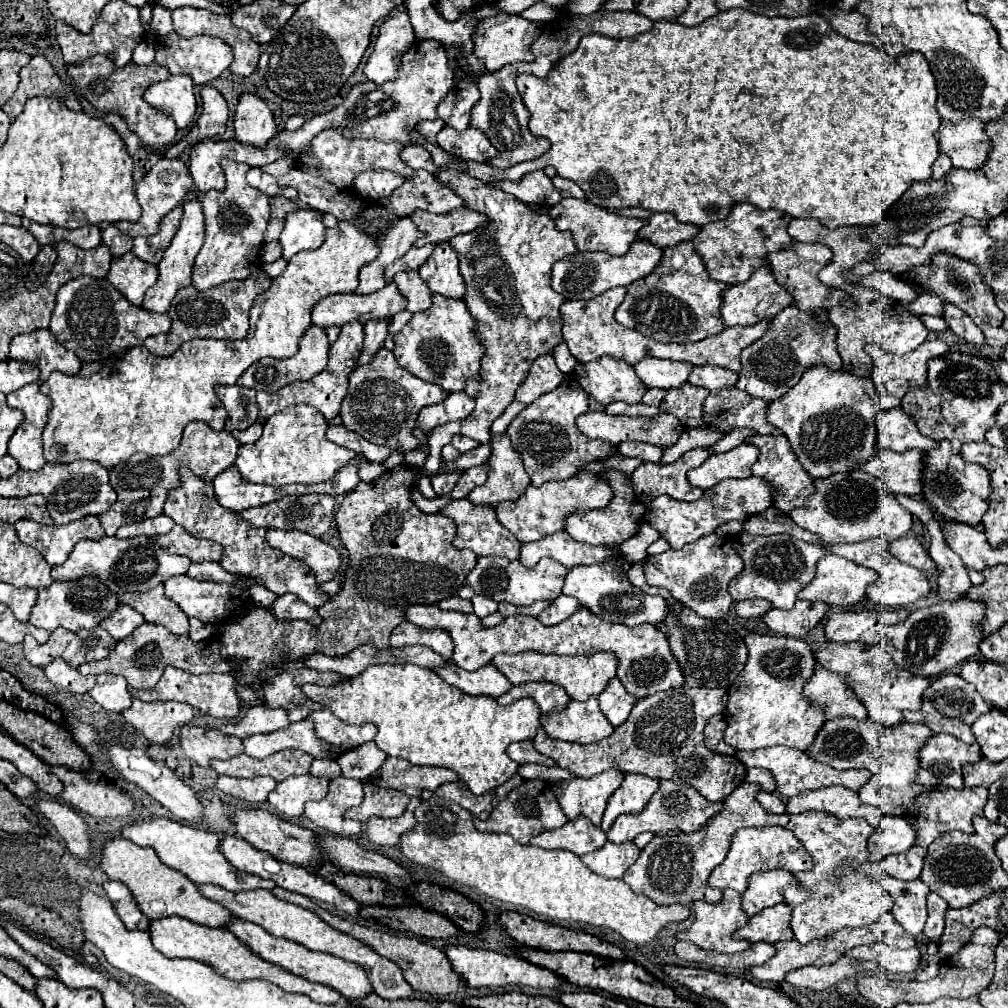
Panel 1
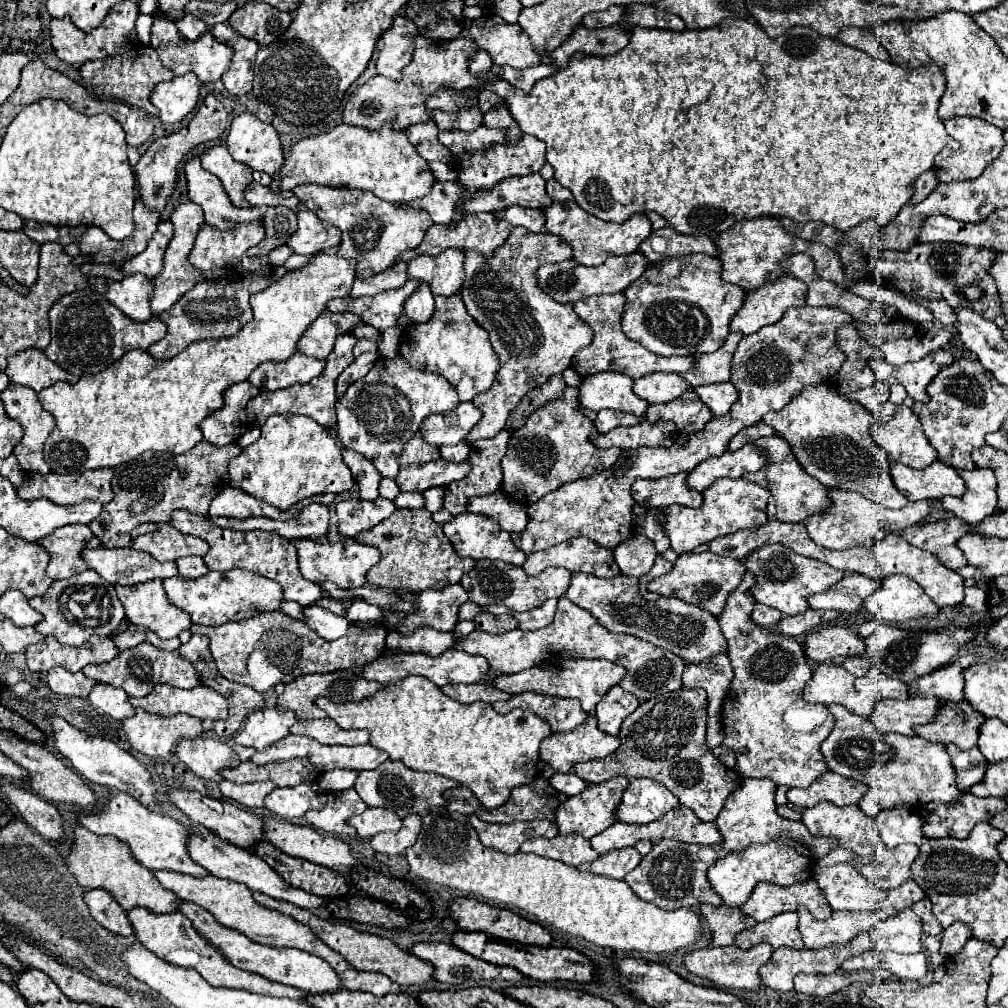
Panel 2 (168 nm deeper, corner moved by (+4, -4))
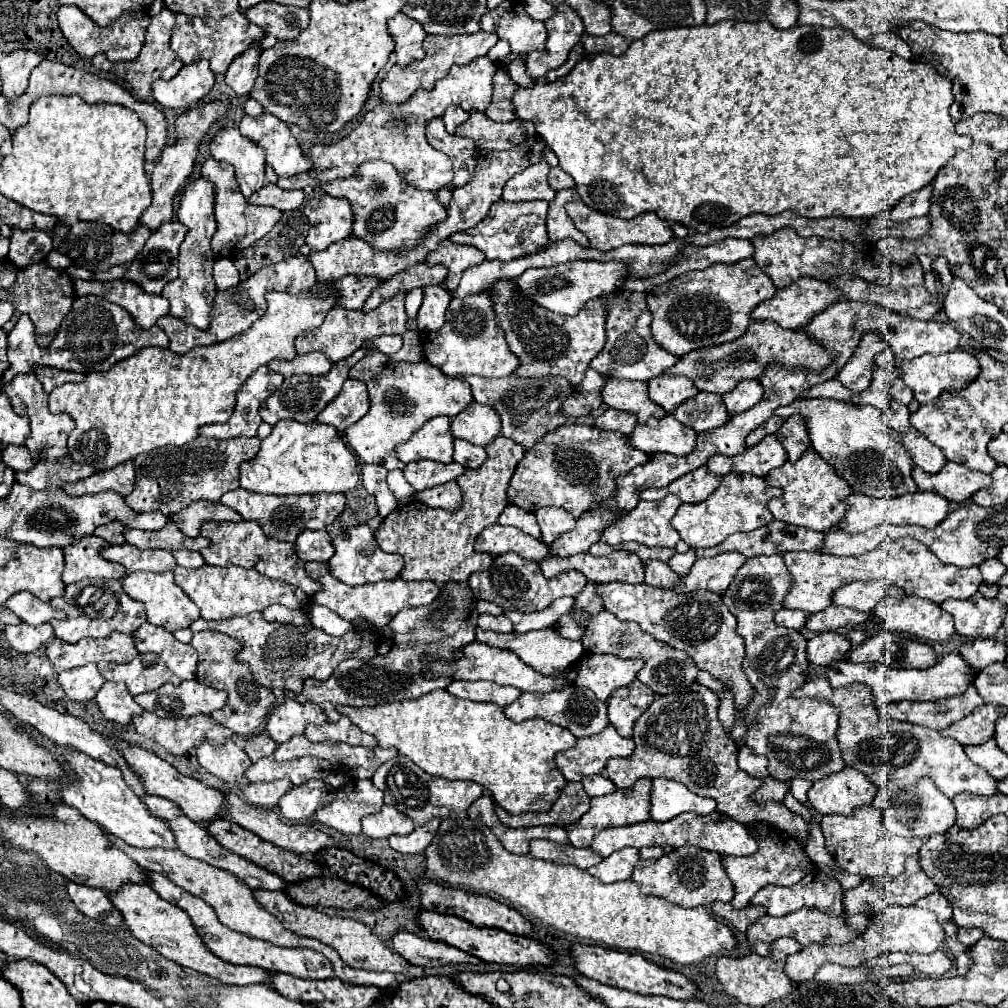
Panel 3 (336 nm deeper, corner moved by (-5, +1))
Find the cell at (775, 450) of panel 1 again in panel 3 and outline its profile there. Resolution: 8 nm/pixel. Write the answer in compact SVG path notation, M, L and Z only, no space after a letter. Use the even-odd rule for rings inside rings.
M807 450L797 464L785 462L781 468L775 468L765 478L769 484L779 486L783 490L781 498L769 502L769 512L775 520L825 532L845 518L845 500L853 490L841 476L837 476L837 472L833 472L833 468L829 468L829 464L815 450Z

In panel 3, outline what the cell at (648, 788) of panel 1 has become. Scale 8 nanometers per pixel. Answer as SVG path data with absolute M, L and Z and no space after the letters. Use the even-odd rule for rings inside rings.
M665 778L653 780L651 820L667 822L689 810L697 812L697 814L711 814L711 812L715 812L715 800L693 794L681 782L673 782L673 780L665 780Z

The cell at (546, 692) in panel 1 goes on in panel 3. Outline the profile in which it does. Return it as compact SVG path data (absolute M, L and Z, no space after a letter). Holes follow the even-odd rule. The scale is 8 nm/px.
M569 684L563 690L553 690L553 692L545 692L545 694L537 694L537 692L535 694L521 694L513 704L509 704L505 708L505 716L513 722L543 718L545 722L551 722L551 724L557 724L557 726L569 730L577 738L599 734L609 724L607 704L601 702L591 690L577 688L575 684Z

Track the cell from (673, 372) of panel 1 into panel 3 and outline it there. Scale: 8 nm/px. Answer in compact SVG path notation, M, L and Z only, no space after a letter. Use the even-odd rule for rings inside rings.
M657 376L653 380L649 380L649 396L665 408L667 414L673 414L675 408L693 398L699 390L695 388L695 384L691 384L689 378L681 378L681 376Z

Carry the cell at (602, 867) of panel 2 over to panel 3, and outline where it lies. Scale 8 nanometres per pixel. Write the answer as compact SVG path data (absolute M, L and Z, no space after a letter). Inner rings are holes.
M623 848L619 852L613 852L611 856L603 858L601 864L591 866L587 872L591 876L595 876L597 880L609 884L609 882L619 882L619 880L629 880L637 862L639 862L639 850Z

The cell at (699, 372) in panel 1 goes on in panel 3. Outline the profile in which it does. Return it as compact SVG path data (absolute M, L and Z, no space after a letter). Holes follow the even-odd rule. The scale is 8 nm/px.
M743 380L733 392L723 394L723 402L729 414L741 414L747 408L755 406L763 398L763 388L759 380Z

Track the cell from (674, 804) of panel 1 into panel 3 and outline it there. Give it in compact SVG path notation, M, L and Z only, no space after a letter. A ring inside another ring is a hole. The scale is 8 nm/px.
M685 812L681 816L675 816L673 820L667 822L643 822L643 824L633 824L633 826L623 826L623 828L609 828L603 830L595 836L591 850L607 858L609 854L621 850L621 848L645 848L645 846L661 846L661 848L681 848L681 846L695 846L703 848L709 852L717 852L721 856L749 856L757 852L757 840L751 836L749 828L725 814L713 812L707 816L697 816L693 812Z

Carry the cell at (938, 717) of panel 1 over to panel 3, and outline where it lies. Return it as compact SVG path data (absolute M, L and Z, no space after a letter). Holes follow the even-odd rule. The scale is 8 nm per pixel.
M983 704L981 708L977 708L969 716L965 716L961 722L951 724L949 728L941 730L941 736L949 736L963 746L985 744L987 740L993 738L997 718L1001 718L1005 714L1007 714L1005 708L997 708L995 704Z

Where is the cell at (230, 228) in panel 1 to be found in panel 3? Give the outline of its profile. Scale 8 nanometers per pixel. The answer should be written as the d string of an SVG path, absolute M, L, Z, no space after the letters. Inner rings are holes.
M221 128L211 140L211 156L235 168L243 196L251 196L265 184L265 154L259 144L245 138L239 128Z

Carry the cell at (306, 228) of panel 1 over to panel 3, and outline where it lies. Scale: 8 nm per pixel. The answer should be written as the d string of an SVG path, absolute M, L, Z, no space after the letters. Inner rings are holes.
M315 194L309 196L305 202L305 214L309 218L309 236L307 236L307 244L311 246L311 250L325 250L327 246L331 246L337 240L345 240L351 236L353 232L353 210L349 200L345 198L333 198L329 194Z

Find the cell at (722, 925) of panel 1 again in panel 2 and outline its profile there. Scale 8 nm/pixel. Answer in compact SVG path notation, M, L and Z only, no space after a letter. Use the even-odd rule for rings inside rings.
M702 903L700 905L700 915L706 919L708 929L712 933L710 947L732 945L736 933L756 925L756 921L752 921L752 917L744 915L738 907L730 907L730 905L712 907L708 903Z

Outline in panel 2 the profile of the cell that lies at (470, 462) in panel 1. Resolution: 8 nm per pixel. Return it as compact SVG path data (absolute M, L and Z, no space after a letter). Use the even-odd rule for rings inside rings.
M432 461L428 465L410 465L400 467L396 483L400 491L426 491L430 487L446 487L454 481L460 481L468 475L468 461L452 463L452 461Z

